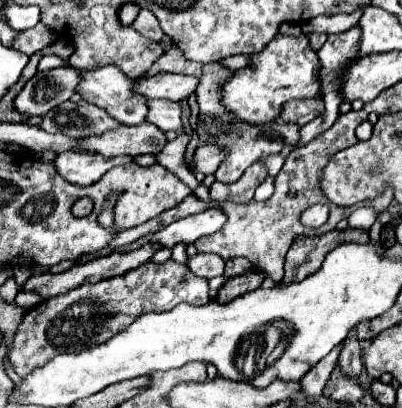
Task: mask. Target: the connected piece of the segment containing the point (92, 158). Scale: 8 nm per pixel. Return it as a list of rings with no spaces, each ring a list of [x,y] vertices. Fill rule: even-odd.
[[[61,152],[55,160],[55,168],[65,180],[69,180],[77,186],[89,186],[89,184],[97,182],[113,166],[121,166],[121,164],[129,164],[129,162],[133,162],[131,156],[105,158],[101,154]]]

